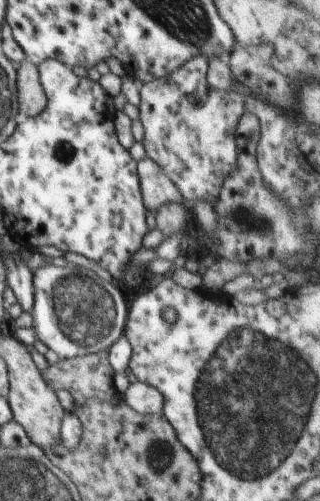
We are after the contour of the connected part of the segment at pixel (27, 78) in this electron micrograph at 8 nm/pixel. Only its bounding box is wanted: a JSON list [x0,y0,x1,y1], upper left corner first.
[17,59,47,119]

